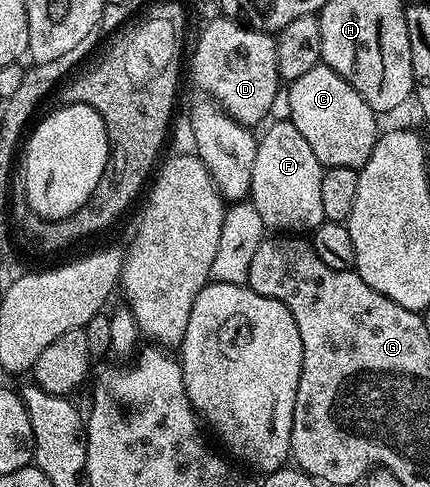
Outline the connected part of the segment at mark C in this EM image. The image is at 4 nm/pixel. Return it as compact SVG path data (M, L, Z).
M324 63L289 81L288 87L291 103L289 121L308 140L319 162L326 168L348 166L361 169L380 135L379 117L370 109L366 99L347 80L340 78L336 70Z

